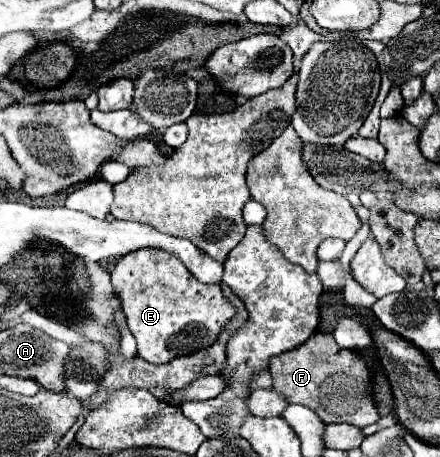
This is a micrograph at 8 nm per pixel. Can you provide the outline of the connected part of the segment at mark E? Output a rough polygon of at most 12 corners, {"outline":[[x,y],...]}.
{"outline":[[142,248],[110,276],[138,356],[210,346],[236,312],[176,254]]}

